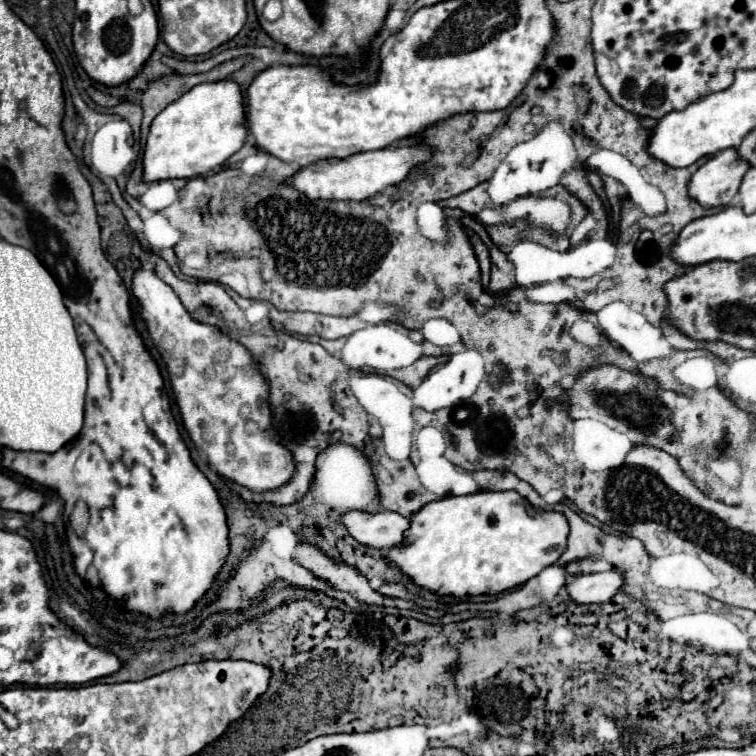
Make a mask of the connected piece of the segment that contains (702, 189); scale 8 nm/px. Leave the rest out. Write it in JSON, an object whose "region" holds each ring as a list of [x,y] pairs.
{"region":[[[735,148],[721,150],[691,176],[689,196],[705,208],[729,206],[747,170],[749,164],[735,154]]]}

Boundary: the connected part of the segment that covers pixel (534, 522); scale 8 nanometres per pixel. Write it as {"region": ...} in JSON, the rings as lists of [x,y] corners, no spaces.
{"region":[[[517,492],[445,496],[411,516],[401,544],[387,548],[385,560],[413,584],[439,596],[501,594],[557,562],[567,546],[565,516],[543,510],[533,516],[529,508]]]}

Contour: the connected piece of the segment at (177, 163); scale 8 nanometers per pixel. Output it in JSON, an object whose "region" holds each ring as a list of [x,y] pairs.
{"region":[[[219,80],[211,84],[199,84],[191,88],[191,92],[183,94],[175,104],[169,104],[159,116],[155,116],[145,152],[143,152],[143,182],[161,182],[173,178],[197,178],[203,174],[213,172],[219,168],[229,156],[233,156],[247,138],[247,124],[245,124],[245,108],[243,108],[243,94],[233,80]]]}

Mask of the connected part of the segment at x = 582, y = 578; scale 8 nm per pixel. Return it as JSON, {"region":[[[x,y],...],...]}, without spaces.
{"region":[[[615,570],[599,572],[599,574],[567,574],[565,588],[573,602],[577,604],[595,604],[607,602],[621,588],[621,574]]]}

